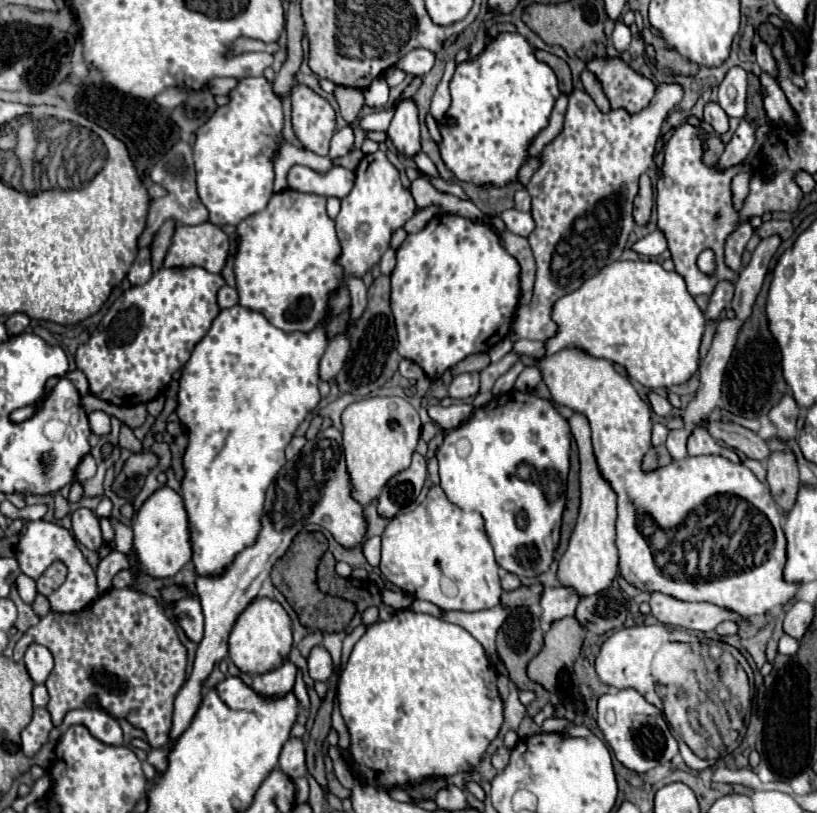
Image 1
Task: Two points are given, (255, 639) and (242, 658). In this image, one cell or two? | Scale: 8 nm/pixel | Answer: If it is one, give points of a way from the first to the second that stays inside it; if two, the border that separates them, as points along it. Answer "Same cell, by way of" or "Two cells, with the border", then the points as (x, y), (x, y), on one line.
Same cell, by way of (240, 657)

